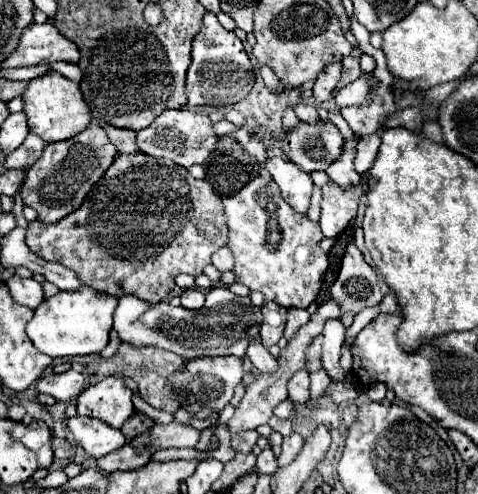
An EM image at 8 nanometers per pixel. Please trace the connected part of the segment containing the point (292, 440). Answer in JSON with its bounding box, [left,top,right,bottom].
[277,432,305,466]

